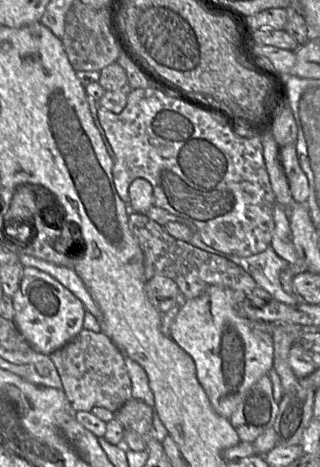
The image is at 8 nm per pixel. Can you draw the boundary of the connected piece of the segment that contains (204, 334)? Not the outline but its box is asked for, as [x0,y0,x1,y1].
[170,286,274,420]

